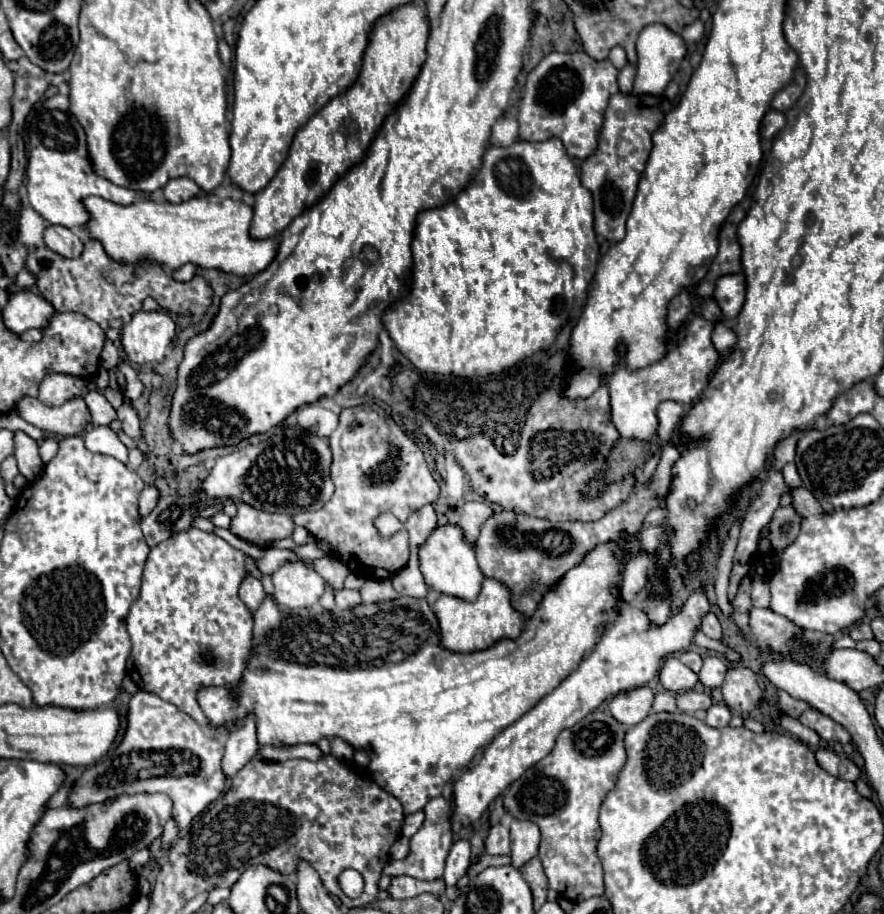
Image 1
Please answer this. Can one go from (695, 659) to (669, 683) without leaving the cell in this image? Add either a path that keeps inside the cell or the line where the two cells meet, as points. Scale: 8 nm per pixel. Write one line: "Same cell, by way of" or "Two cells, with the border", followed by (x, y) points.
Two cells, with the border (677, 654), (677, 656), (681, 659), (681, 662), (685, 664), (685, 666), (688, 666), (691, 670), (693, 670), (693, 672), (698, 673)

